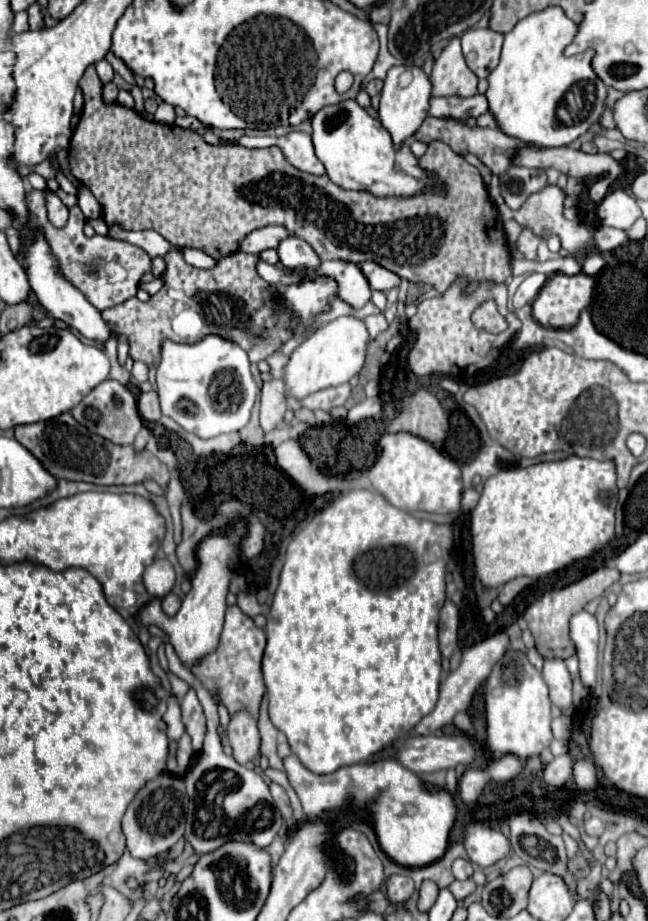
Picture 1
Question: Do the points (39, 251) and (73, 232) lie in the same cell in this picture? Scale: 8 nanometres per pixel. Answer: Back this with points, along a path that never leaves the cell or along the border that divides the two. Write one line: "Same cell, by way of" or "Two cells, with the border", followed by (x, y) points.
Two cells, with the border (21, 260), (26, 258), (27, 248), (36, 240), (36, 237), (42, 236), (58, 262), (59, 274), (66, 278), (67, 282), (75, 286), (98, 310)

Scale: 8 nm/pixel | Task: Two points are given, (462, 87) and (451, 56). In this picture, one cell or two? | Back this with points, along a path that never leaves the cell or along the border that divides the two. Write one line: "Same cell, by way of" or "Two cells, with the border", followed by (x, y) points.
Same cell, by way of (457, 81)

